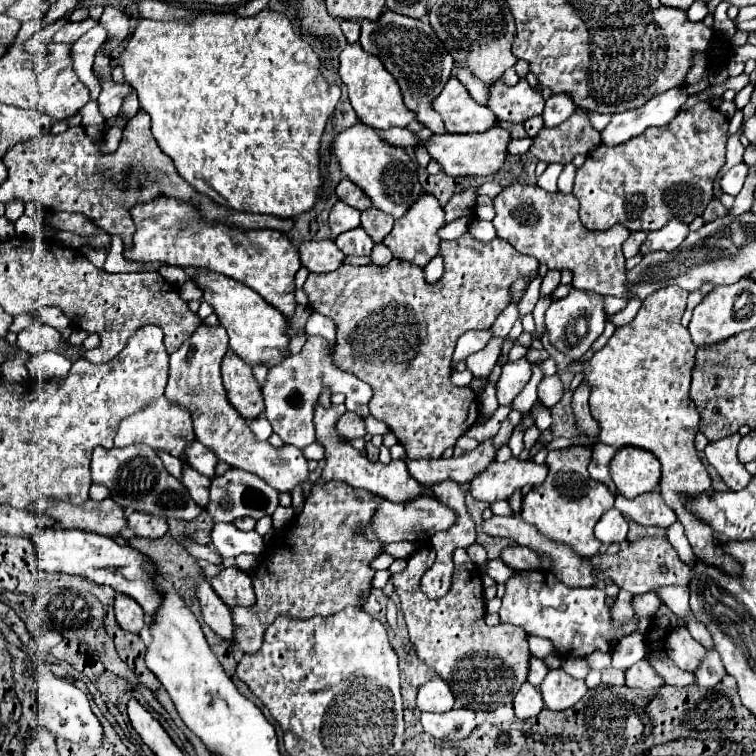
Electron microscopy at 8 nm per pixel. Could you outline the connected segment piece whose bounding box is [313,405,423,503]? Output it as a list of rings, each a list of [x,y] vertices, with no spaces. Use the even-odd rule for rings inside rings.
[[[317,405],[317,415],[315,415],[315,431],[317,431],[317,441],[325,447],[325,469],[321,473],[321,481],[345,481],[357,489],[367,489],[375,495],[381,495],[387,501],[405,501],[405,499],[413,499],[417,497],[417,493],[423,493],[423,489],[419,487],[419,483],[409,475],[407,467],[399,463],[399,459],[393,459],[389,465],[383,463],[371,463],[367,457],[363,457],[357,449],[353,449],[351,445],[343,443],[343,439],[337,435],[335,431],[335,421],[337,417],[341,417],[345,413],[345,405],[333,405],[329,409],[323,409],[321,405]]]

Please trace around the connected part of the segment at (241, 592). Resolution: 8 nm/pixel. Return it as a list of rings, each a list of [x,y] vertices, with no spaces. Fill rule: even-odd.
[[[225,567],[219,575],[211,579],[211,587],[229,607],[249,607],[255,603],[251,575],[237,567]]]

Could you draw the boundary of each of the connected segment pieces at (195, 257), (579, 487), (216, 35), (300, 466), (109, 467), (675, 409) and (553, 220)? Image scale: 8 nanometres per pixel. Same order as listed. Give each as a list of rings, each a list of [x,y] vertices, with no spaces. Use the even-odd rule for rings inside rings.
[[[155,199],[131,209],[135,221],[135,245],[123,255],[131,261],[151,263],[163,261],[169,265],[193,265],[209,271],[223,273],[233,279],[241,279],[251,289],[257,289],[265,301],[281,309],[289,319],[295,309],[295,273],[301,267],[301,259],[291,239],[275,229],[239,231],[221,223],[205,221],[197,215],[191,205],[179,203],[175,199]]]
[[[585,447],[573,449],[557,449],[547,455],[549,477],[543,485],[533,487],[523,497],[521,519],[533,525],[543,537],[569,545],[579,557],[595,557],[601,549],[601,541],[595,539],[593,527],[601,519],[601,515],[613,509],[613,493],[599,481],[591,479],[587,473],[587,465],[591,459],[591,451]]]
[[[263,9],[253,17],[243,17],[235,11],[229,13],[213,13],[213,11],[199,11],[193,21],[171,19],[171,21],[153,21],[153,19],[139,19],[135,33],[131,35],[125,51],[119,55],[119,63],[125,73],[125,81],[137,91],[141,109],[151,115],[151,131],[157,139],[159,147],[173,159],[181,177],[193,185],[201,195],[211,197],[215,203],[249,213],[269,213],[277,217],[297,217],[309,211],[317,201],[317,187],[321,185],[319,173],[319,143],[325,129],[327,119],[333,115],[335,105],[341,97],[341,89],[331,85],[321,75],[321,61],[311,49],[307,41],[293,33],[289,19],[283,13]]]
[[[201,321],[195,333],[175,353],[169,355],[169,383],[165,389],[167,401],[187,407],[191,411],[195,439],[203,445],[209,445],[209,449],[213,449],[213,453],[219,459],[233,467],[259,475],[277,491],[291,491],[297,483],[305,481],[303,489],[307,497],[311,481],[307,471],[307,459],[303,457],[301,449],[293,445],[283,445],[281,449],[275,449],[267,441],[255,441],[251,429],[247,427],[247,421],[229,403],[219,373],[221,359],[229,349],[227,343],[227,331],[221,325],[211,327],[205,321]]]
[[[129,445],[123,449],[95,447],[91,459],[91,475],[93,475],[93,483],[107,487],[111,499],[117,501],[121,507],[131,507],[135,511],[151,513],[163,519],[175,517],[185,521],[195,519],[203,511],[193,501],[189,491],[181,485],[181,481],[175,479],[171,473],[167,473],[155,449],[151,449],[149,445]]]
[[[677,285],[651,293],[631,323],[617,327],[607,345],[595,351],[591,359],[583,363],[573,361],[569,371],[573,375],[583,373],[583,381],[587,381],[591,387],[591,415],[603,429],[603,443],[613,447],[641,447],[651,451],[661,461],[661,475],[665,479],[659,481],[661,495],[683,523],[693,553],[705,563],[717,565],[727,573],[739,573],[737,561],[719,549],[719,541],[709,525],[695,519],[677,497],[699,495],[703,491],[713,493],[709,475],[693,445],[701,417],[693,405],[693,399],[689,397],[691,369],[695,365],[697,347],[693,345],[689,331],[681,325],[685,301],[687,293]]]
[[[509,185],[495,199],[495,219],[497,237],[507,239],[519,253],[535,257],[549,269],[571,269],[573,287],[589,289],[599,295],[631,297],[631,285],[627,281],[625,255],[621,245],[629,237],[629,229],[623,225],[613,225],[607,231],[587,231],[579,219],[579,201],[573,195],[547,193],[539,185]]]

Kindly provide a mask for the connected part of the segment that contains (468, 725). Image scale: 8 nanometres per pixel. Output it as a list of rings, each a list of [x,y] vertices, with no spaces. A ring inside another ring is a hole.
[[[451,709],[445,713],[421,713],[421,725],[425,733],[447,739],[459,741],[475,729],[475,713],[469,709]]]

